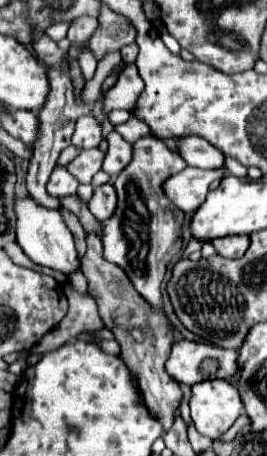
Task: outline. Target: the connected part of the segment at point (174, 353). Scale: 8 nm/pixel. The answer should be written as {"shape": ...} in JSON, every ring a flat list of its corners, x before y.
{"shape":[[176,340,172,344,166,370,176,378,178,384,194,386,208,376,200,372,200,362,206,358,214,358,220,362,218,366,218,378,232,378,236,372,236,358,238,352,224,350,216,344,206,344,206,342,192,342,192,340]]}

